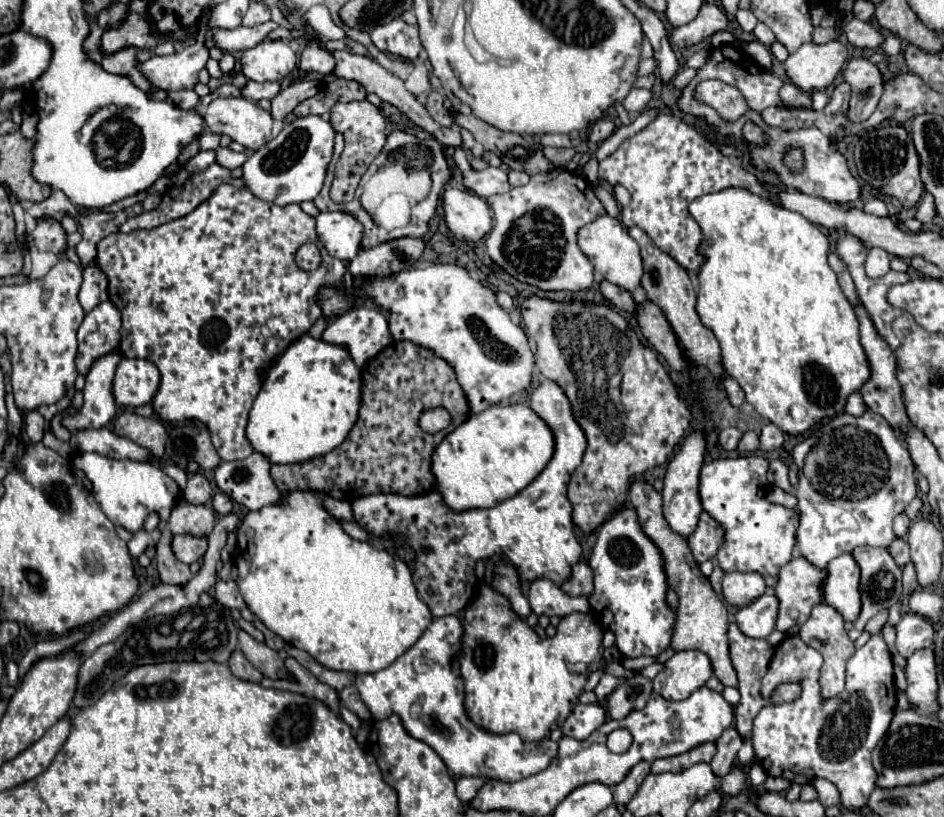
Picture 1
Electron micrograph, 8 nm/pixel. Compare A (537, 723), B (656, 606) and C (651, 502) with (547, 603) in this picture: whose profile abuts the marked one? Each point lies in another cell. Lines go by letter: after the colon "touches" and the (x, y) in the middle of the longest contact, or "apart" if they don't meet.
A: touches (576, 611)
B: touches (590, 605)
C: apart

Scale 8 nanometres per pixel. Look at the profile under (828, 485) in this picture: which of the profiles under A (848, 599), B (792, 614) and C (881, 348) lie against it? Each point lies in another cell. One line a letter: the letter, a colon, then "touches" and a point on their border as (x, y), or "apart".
A: touches (837, 556)
B: touches (810, 562)
C: touches (881, 416)

